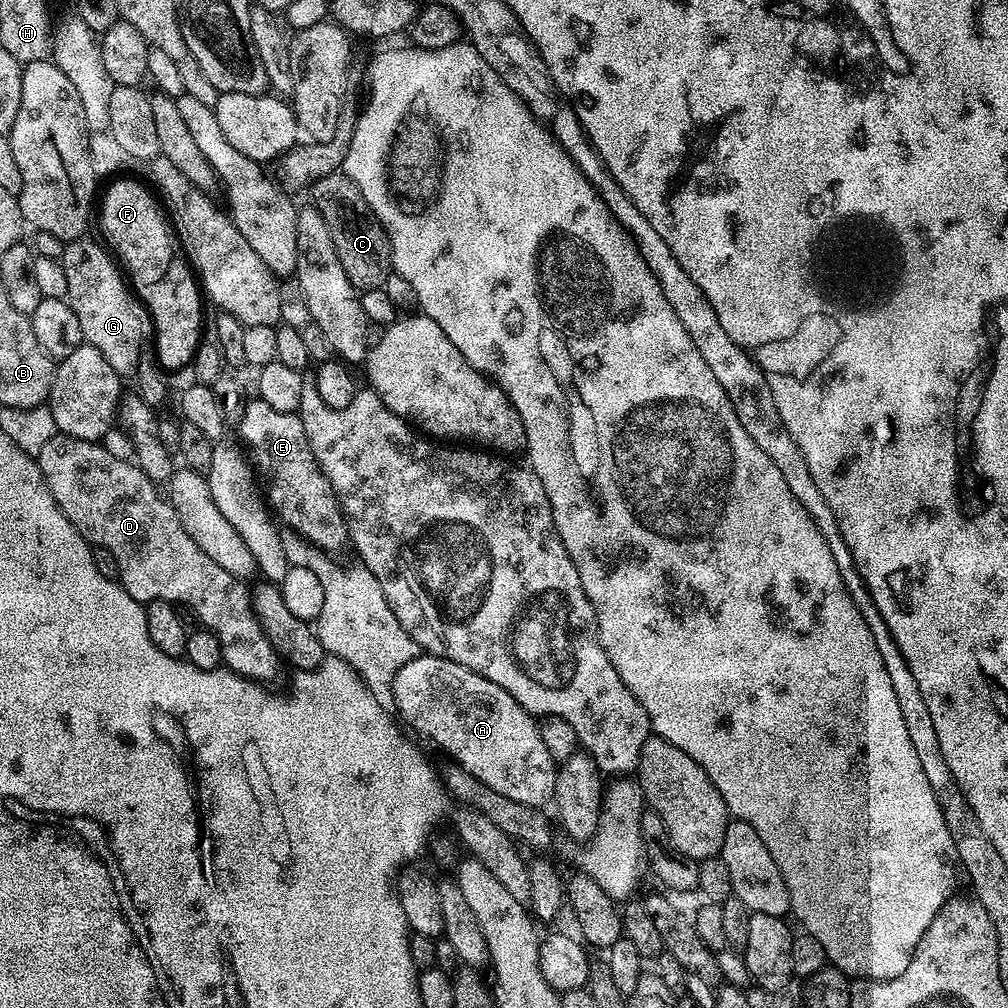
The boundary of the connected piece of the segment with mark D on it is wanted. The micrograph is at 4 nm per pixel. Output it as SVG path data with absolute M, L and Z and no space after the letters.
M57 434L50 438L38 455L40 472L48 483L54 502L66 514L66 518L76 527L78 534L89 544L97 548L110 550L118 561L120 575L118 583L130 594L130 598L147 606L151 600L170 600L181 605L189 604L196 611L205 629L215 632L222 646L222 661L227 671L236 672L248 680L269 682L276 676L278 657L272 648L270 638L262 630L258 618L252 609L250 588L243 580L226 574L218 562L212 561L203 550L194 543L194 538L182 530L178 514L174 514L172 505L162 495L157 485L131 459L123 460L115 456L103 443L94 440L79 440L73 436Z

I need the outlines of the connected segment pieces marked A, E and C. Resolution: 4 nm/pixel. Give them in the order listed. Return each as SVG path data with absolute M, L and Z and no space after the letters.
M421 654L398 670L391 699L396 700L399 719L413 733L421 732L433 740L490 790L535 808L544 808L551 801L558 766L542 742L537 717L490 678L441 656Z
M252 398L245 403L238 431L244 439L243 447L255 471L261 477L264 475L262 480L266 485L267 503L278 517L279 523L291 531L299 532L317 548L333 550L332 548L340 548L343 544L347 545L348 526L336 499L336 491L330 486L310 450L299 415L270 410L266 402Z
M341 170L318 178L311 186L310 195L311 207L318 209L322 218L326 218L326 226L330 226L330 238L334 238L334 250L338 250L338 262L342 262L346 278L360 292L383 288L392 272L392 247L386 230L369 212L362 190Z

